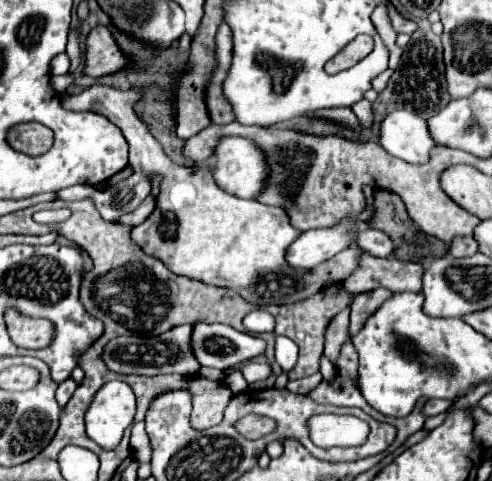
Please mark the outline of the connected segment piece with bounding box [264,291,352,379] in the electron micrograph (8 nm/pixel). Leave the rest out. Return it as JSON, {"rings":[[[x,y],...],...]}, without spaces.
{"rings":[[[342,291],[340,295],[316,293],[316,295],[312,295],[312,297],[304,299],[304,301],[294,303],[294,305],[270,305],[270,307],[264,307],[266,311],[274,313],[274,317],[276,317],[276,335],[286,335],[300,347],[300,359],[298,359],[296,367],[288,373],[288,379],[302,379],[302,377],[312,375],[312,373],[318,371],[320,355],[324,351],[324,329],[330,323],[330,319],[338,311],[348,307],[350,303],[352,303],[352,295]]]}

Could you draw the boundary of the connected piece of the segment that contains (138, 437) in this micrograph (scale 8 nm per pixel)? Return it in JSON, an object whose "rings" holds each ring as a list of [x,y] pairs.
{"rings":[[[136,423],[136,425],[132,427],[130,447],[132,447],[134,457],[136,457],[140,463],[150,461],[150,443],[148,443],[148,435],[146,435],[142,423]]]}

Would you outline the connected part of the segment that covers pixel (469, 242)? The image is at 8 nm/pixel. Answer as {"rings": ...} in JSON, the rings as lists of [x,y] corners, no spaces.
{"rings":[[[454,237],[450,243],[448,243],[448,249],[446,253],[452,255],[452,257],[466,257],[466,255],[474,255],[476,253],[476,243],[472,237]]]}

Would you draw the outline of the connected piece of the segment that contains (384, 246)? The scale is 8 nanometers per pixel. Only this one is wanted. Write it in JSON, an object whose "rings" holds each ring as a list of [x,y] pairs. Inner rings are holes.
{"rings":[[[362,229],[358,233],[356,245],[362,251],[366,251],[370,255],[376,255],[376,257],[388,257],[394,251],[394,245],[388,239],[388,235],[382,233],[382,231],[378,231],[378,229]]]}

